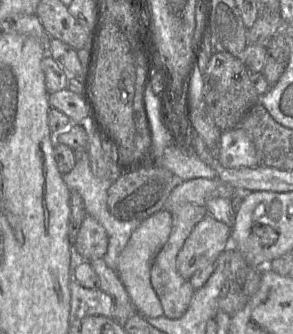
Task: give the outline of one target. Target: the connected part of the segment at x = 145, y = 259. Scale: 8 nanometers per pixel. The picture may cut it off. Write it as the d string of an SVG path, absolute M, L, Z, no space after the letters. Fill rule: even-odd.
M162 209L140 222L131 234L118 258L117 275L123 283L138 314L158 318L164 315L160 300L151 285L151 266L158 252L167 242L171 232L172 217Z

